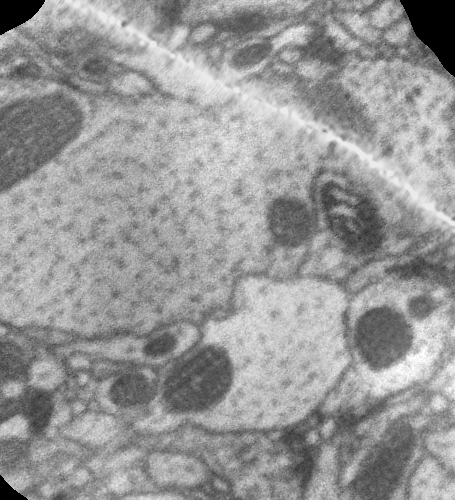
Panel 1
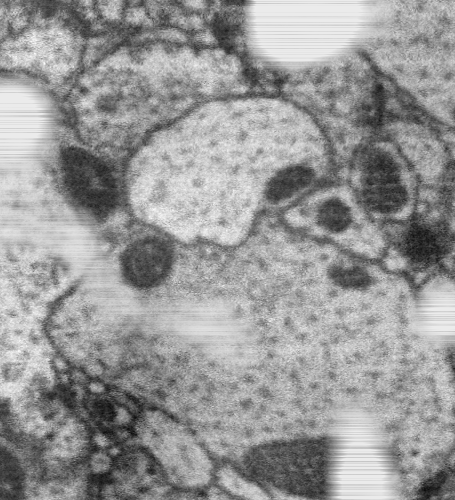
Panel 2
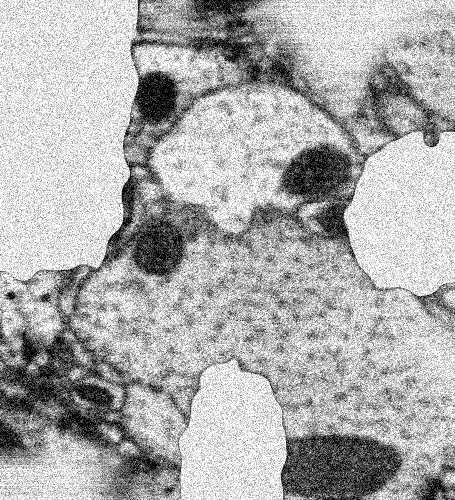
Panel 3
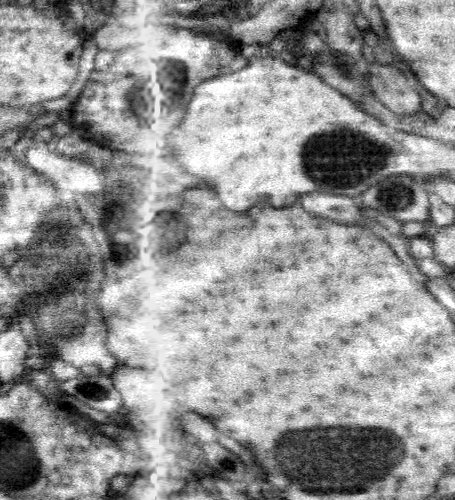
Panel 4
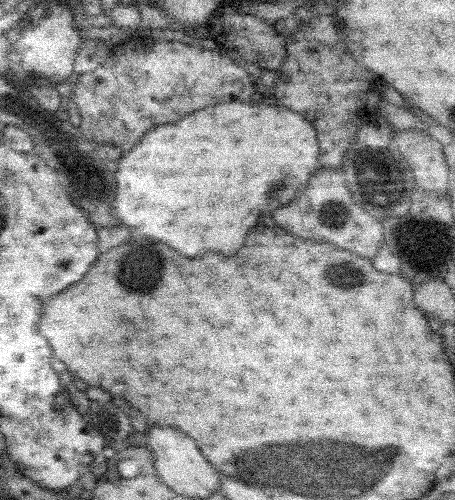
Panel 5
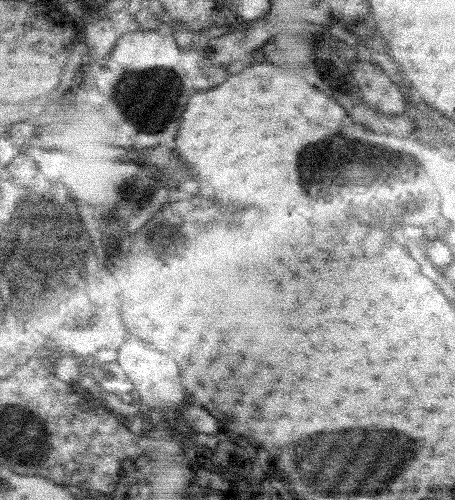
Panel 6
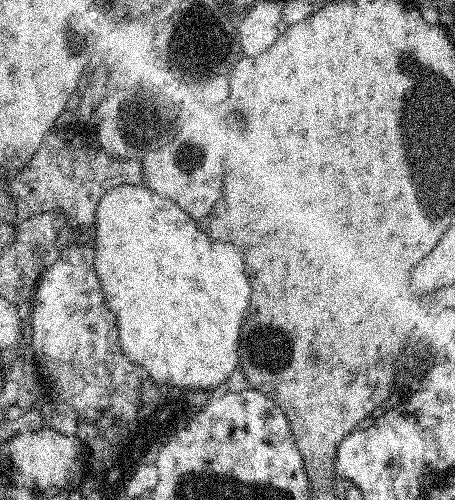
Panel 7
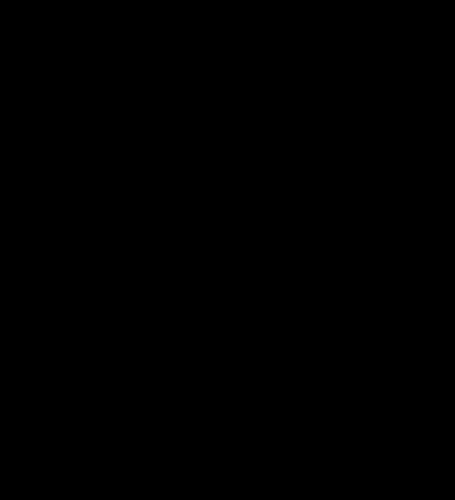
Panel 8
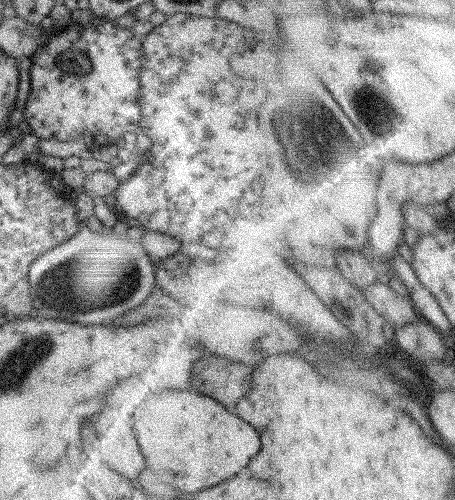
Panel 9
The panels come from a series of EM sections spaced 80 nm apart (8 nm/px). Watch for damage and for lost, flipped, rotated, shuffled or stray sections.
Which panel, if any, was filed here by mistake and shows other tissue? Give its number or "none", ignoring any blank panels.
9

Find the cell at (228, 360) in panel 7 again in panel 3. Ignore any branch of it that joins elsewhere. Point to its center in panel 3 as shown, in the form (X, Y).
(246, 147)

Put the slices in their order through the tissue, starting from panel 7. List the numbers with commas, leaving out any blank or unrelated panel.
7, 5, 2, 3, 1, 4, 6

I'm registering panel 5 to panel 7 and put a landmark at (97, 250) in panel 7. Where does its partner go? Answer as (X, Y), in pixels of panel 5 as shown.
(249, 114)

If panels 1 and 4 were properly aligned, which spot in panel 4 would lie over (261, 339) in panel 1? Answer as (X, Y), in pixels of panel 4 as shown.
(255, 157)

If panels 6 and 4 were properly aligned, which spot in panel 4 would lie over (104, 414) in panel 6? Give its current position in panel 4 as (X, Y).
(94, 426)

